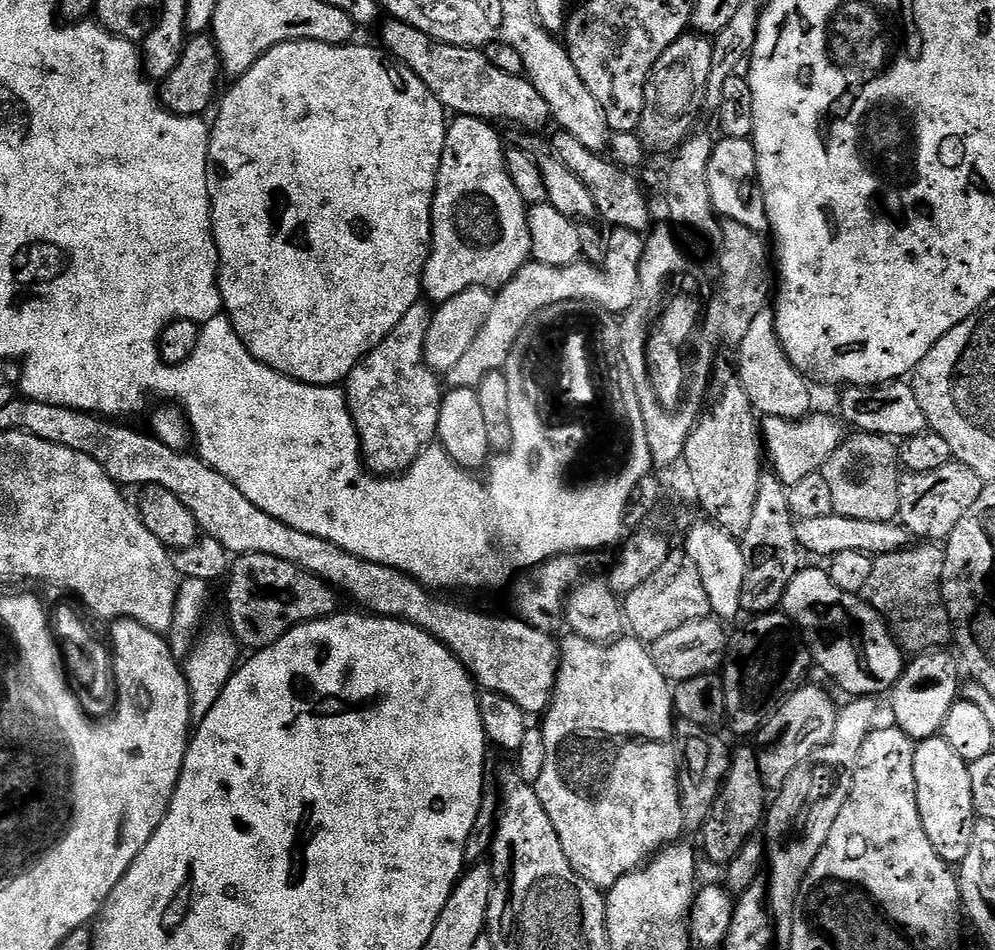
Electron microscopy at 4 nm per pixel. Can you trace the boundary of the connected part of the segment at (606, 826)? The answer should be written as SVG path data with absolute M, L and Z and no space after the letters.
M568 634L565 637L565 640L563 641L561 639L558 644L560 649L560 673L556 676L556 685L552 691L552 701L548 704L548 711L543 713L542 716L542 721L544 720L544 724L542 723L542 731L544 733L544 741L546 742L546 762L542 766L542 775L538 778L538 782L534 787L538 794L538 799L542 801L542 806L545 808L548 817L550 817L550 822L554 822L554 831L558 834L558 842L562 842L562 850L566 854L566 858L570 862L572 869L586 882L593 884L594 887L607 890L616 885L618 878L635 872L637 868L651 860L661 848L666 848L669 844L677 843L681 839L680 832L683 833L685 831L684 815L682 814L682 806L680 805L680 768L678 767L678 737L676 735L677 721L674 719L674 705L672 702L674 688L670 681L658 671L658 666L654 666L652 653L649 645L645 641L635 638L621 638L613 640L611 644L595 644L581 636Z

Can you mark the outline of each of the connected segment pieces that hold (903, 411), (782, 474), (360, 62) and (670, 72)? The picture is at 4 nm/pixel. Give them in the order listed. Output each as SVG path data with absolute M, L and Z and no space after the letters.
M901 378L885 384L854 384L843 389L840 396L840 412L845 425L858 432L869 432L889 438L903 438L929 431L926 414L918 403L918 394L914 394L911 383Z
M819 410L813 411L802 420L787 420L786 418L763 417L759 421L762 433L762 448L771 471L783 484L793 485L802 482L802 478L810 478L810 474L823 469L826 458L838 450L844 440L846 428L835 415L827 416Z
M291 40L285 44L274 46L266 54L262 54L262 58L258 58L258 62L254 62L254 66L250 66L250 70L246 70L246 74L242 74L233 83L236 85L225 94L224 101L219 101L220 113L217 114L216 121L211 121L210 124L208 138L208 163L210 165L208 179L210 183L208 193L212 199L212 233L220 259L220 296L224 299L223 311L233 324L238 338L242 340L246 350L250 352L254 359L292 380L299 380L301 384L336 386L347 381L357 362L367 352L374 350L374 346L378 346L378 342L382 342L382 338L386 338L386 334L390 334L390 330L394 330L394 326L398 326L398 322L402 322L406 310L410 310L410 306L414 306L421 299L424 267L428 261L428 251L432 249L432 195L436 193L436 175L442 158L444 139L448 133L448 124L446 119L444 120L446 109L438 102L438 98L434 98L434 94L430 94L430 90L426 90L424 83L405 64L392 59L387 52L379 47L376 47L377 49L367 48L364 44L356 43L323 44L313 40Z
M703 34L679 36L654 62L654 70L646 82L646 102L638 135L649 153L671 154L693 135L696 115L705 111L704 92L714 57L713 41Z

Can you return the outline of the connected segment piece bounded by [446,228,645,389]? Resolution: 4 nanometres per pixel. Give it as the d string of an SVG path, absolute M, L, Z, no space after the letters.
M612 228L608 236L608 268L587 264L584 258L566 266L546 266L529 262L523 264L493 295L490 315L482 322L478 338L470 342L464 357L446 374L448 388L475 388L480 385L486 374L503 372L507 358L514 349L519 334L532 322L538 313L547 313L555 303L585 300L596 303L613 314L622 314L634 306L640 297L640 263L644 253L645 237L634 230Z

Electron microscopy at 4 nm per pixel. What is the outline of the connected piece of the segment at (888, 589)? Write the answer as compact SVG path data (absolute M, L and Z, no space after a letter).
M920 542L873 559L870 579L862 596L884 617L895 641L908 654L940 650L953 639L952 619L944 605L940 583L944 577L944 548L936 542Z

